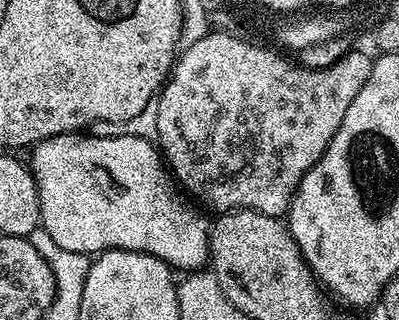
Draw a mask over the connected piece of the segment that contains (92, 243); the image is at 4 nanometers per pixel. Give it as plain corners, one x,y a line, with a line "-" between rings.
83,131
63,132
34,145
30,167
38,190
40,223
62,250
85,254
99,254
109,248
145,252
166,262
173,270
181,268
181,273
191,274
209,263
209,221
204,221
187,204
189,201
174,183
159,147
142,137
140,134
94,136

